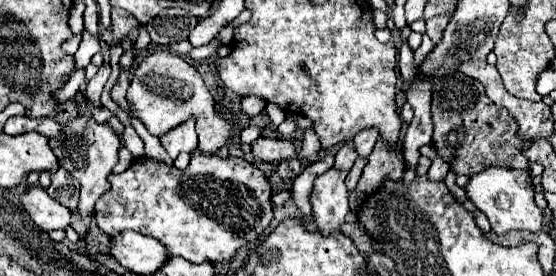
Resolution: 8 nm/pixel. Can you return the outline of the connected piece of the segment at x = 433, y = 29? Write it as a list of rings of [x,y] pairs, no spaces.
[[[436,16],[436,18],[430,18],[430,20],[426,22],[426,34],[432,38],[434,44],[440,42],[442,30],[448,26],[450,18],[452,18],[452,16]]]

